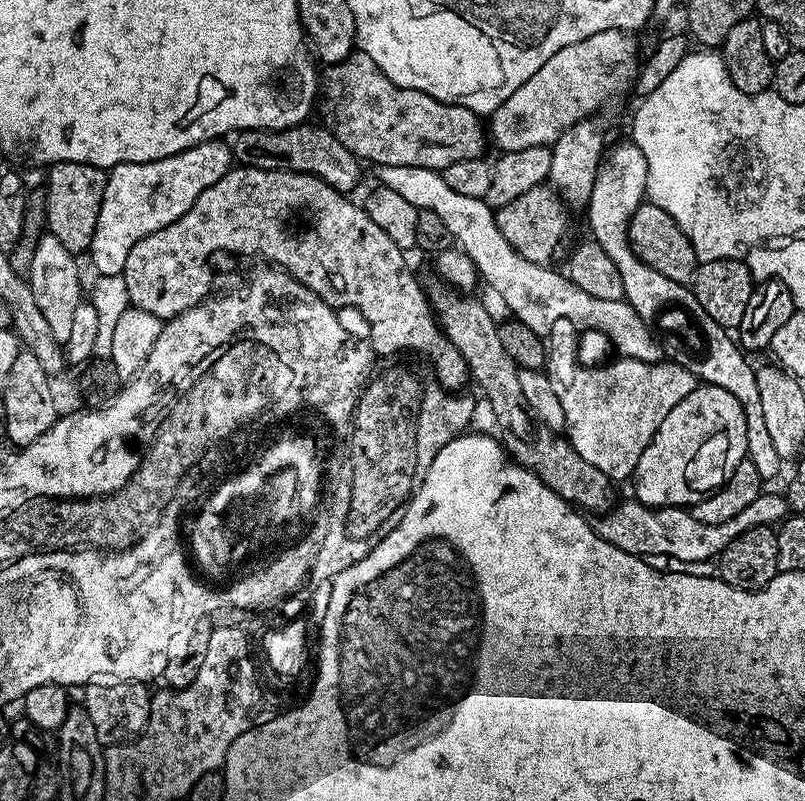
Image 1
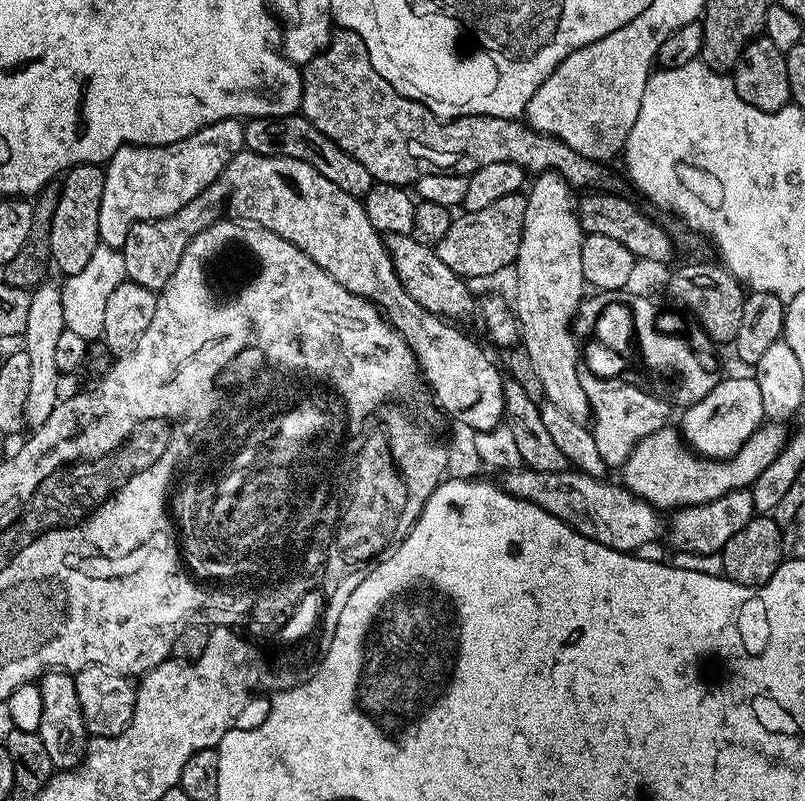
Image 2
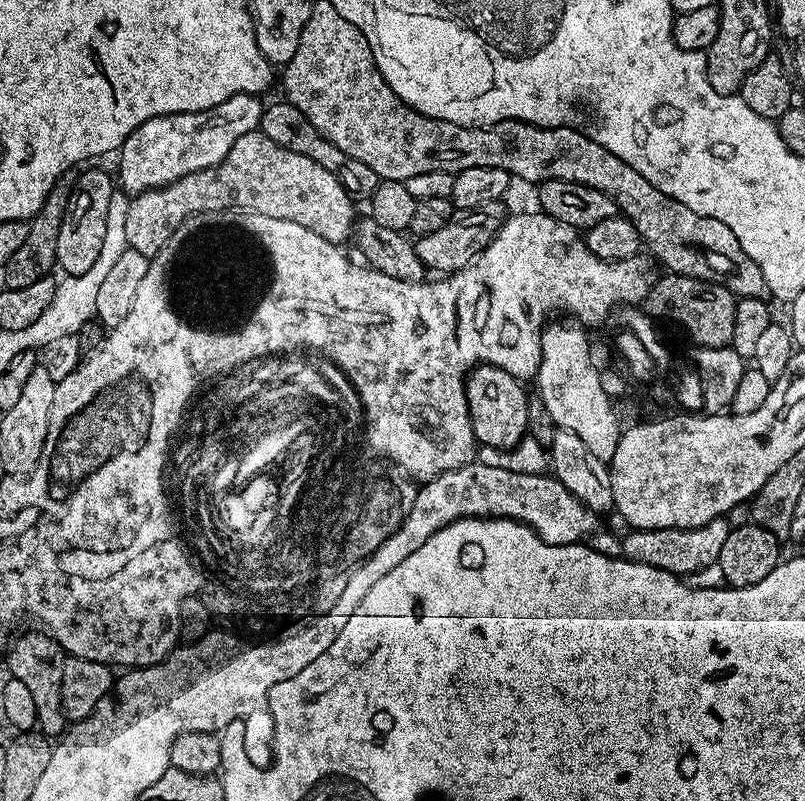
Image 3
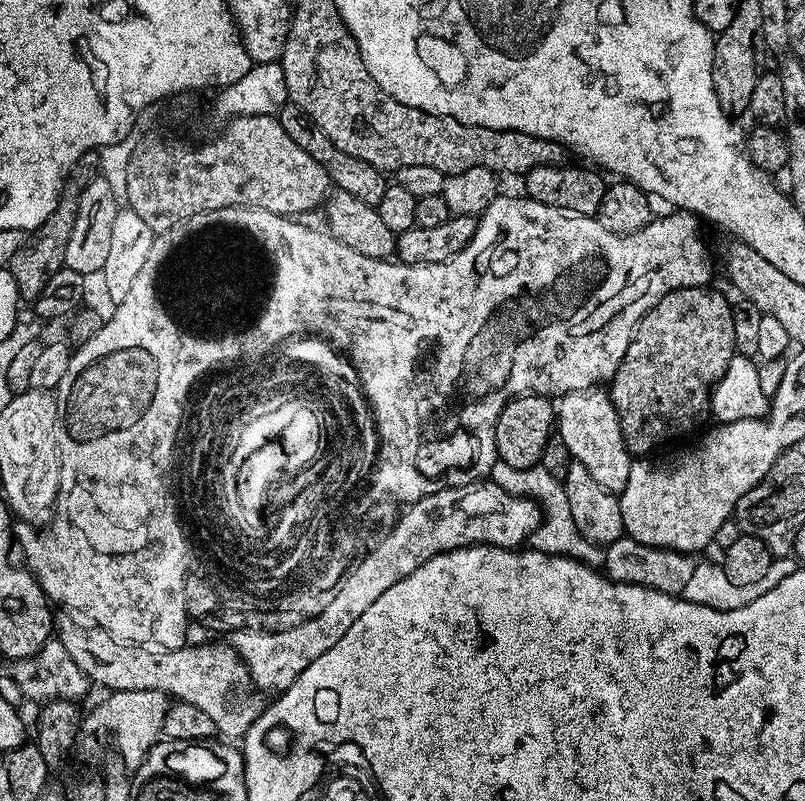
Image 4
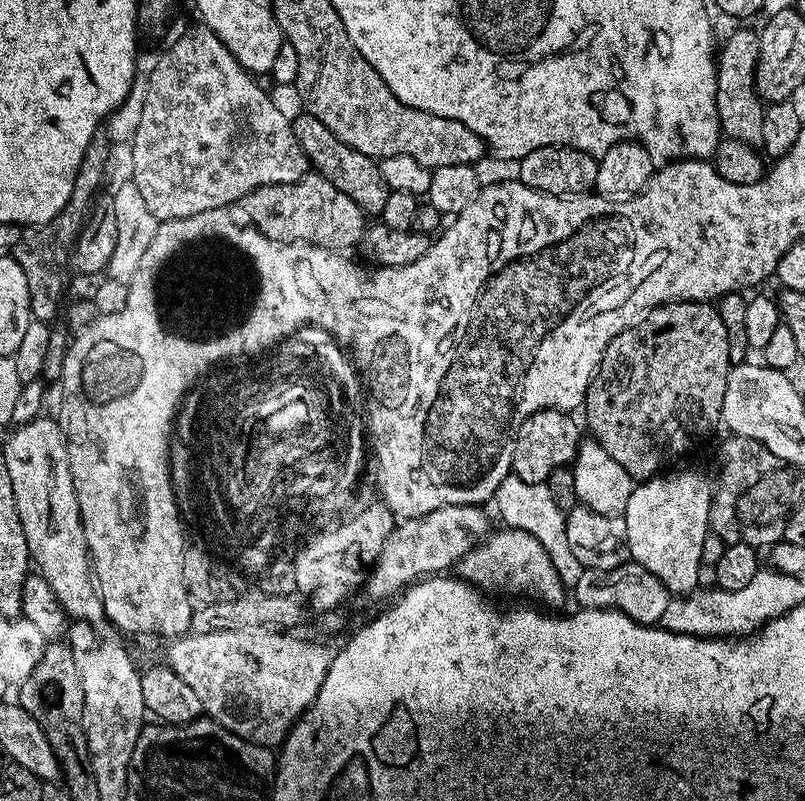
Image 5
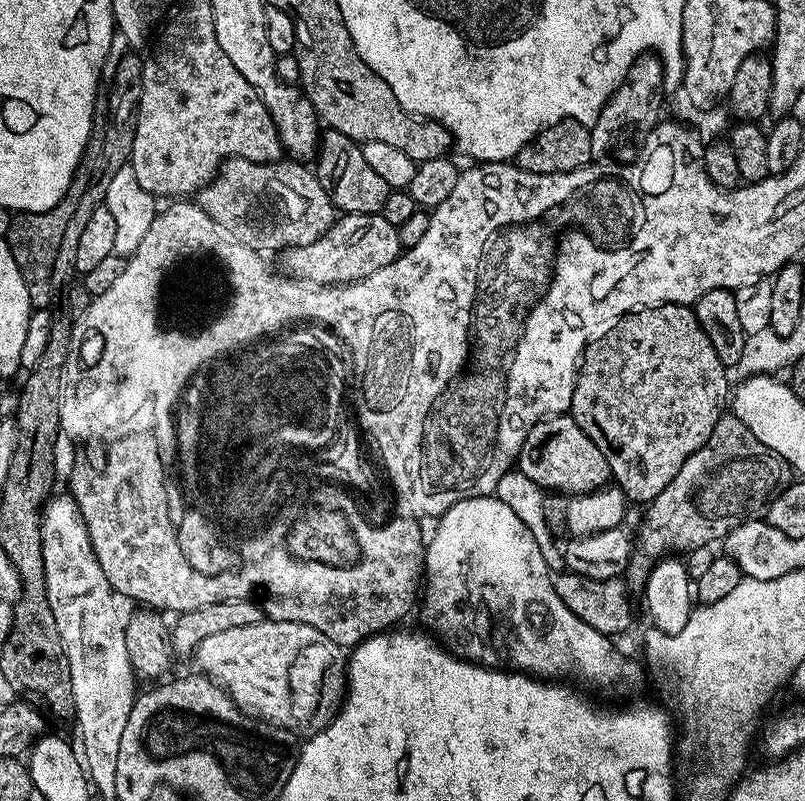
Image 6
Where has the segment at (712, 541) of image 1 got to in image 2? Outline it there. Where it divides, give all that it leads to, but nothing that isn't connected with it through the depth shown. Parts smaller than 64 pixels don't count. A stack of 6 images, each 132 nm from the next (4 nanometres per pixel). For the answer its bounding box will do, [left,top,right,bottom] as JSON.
[502,467,666,554]

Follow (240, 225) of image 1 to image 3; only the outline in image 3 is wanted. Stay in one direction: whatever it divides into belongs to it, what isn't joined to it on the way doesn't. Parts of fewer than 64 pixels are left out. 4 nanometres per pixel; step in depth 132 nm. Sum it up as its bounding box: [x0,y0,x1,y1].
[126,130,529,448]

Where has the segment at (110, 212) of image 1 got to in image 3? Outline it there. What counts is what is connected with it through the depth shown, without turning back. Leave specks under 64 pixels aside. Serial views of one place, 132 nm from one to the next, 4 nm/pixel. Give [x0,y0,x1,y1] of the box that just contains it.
[118,96,265,194]

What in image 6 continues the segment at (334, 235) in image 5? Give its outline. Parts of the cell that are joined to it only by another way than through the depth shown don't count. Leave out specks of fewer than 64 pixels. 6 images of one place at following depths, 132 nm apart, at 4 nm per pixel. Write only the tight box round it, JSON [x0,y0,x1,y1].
[198,157,338,254]

